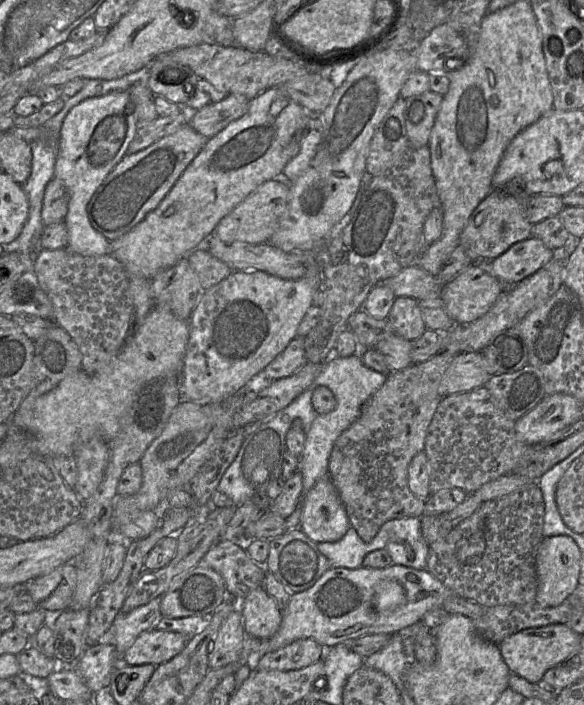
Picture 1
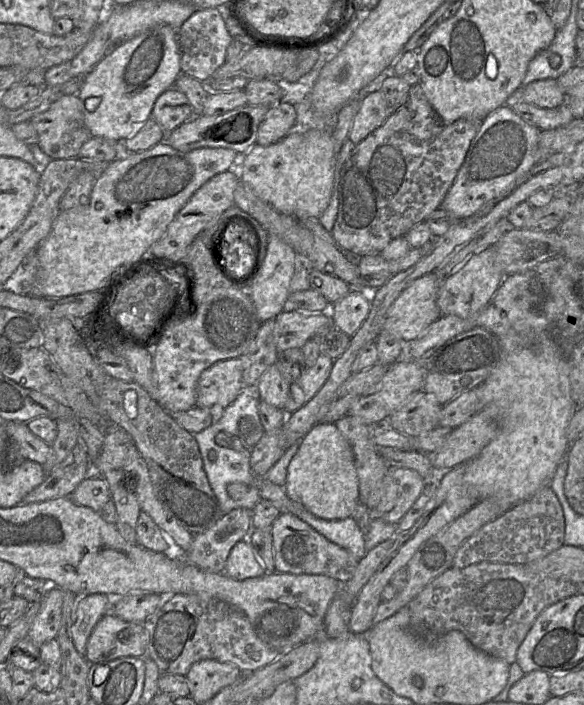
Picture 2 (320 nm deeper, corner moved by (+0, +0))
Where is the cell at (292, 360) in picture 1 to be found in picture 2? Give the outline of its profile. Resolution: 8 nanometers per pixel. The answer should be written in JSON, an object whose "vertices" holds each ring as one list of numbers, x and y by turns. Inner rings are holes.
{"vertices":[[240,358,220,360,205,369,197,383,195,407,210,409,214,405,223,408,231,405,244,389,243,367]]}

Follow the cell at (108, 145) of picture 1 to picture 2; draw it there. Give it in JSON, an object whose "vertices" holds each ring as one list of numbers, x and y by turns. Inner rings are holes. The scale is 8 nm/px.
{"vertices":[[161,25,128,39,106,56,82,80,77,96,83,104,84,120,92,137,101,137,115,142,123,142,135,135,151,118,158,97,172,88,181,75,180,50,176,30]]}

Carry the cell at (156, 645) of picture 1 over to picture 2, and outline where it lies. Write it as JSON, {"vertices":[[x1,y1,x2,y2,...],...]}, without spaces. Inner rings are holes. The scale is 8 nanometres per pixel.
{"vertices":[[109,612,94,627,86,645,85,658,89,663,124,657,145,658,148,641,144,623,127,622]]}

